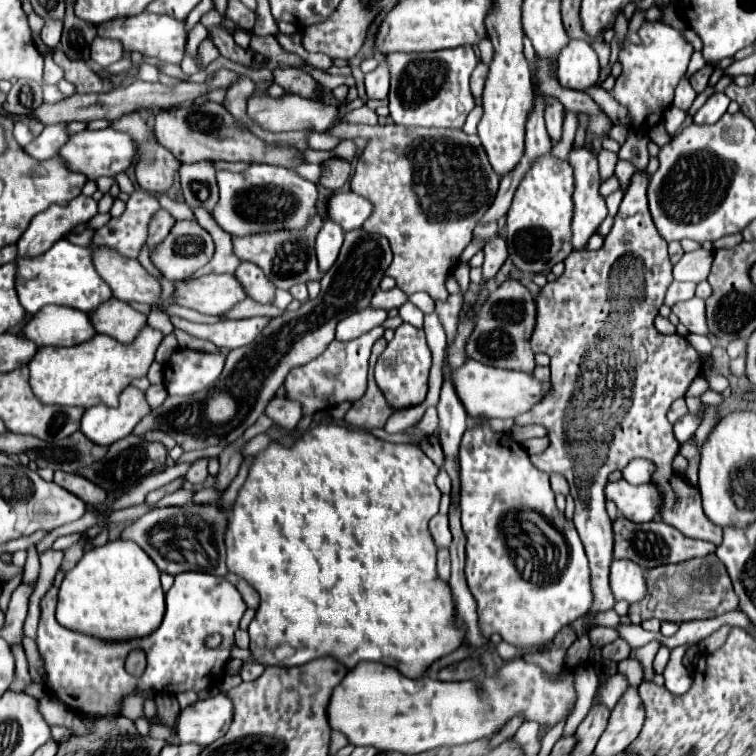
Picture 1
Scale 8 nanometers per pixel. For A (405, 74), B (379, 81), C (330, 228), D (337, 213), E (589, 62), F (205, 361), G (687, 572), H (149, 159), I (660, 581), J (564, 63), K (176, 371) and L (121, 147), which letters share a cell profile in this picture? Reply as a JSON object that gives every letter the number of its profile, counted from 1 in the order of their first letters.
{"A":1,"B":2,"C":3,"D":4,"E":5,"F":6,"G":7,"H":8,"I":7,"J":5,"K":6,"L":9}

